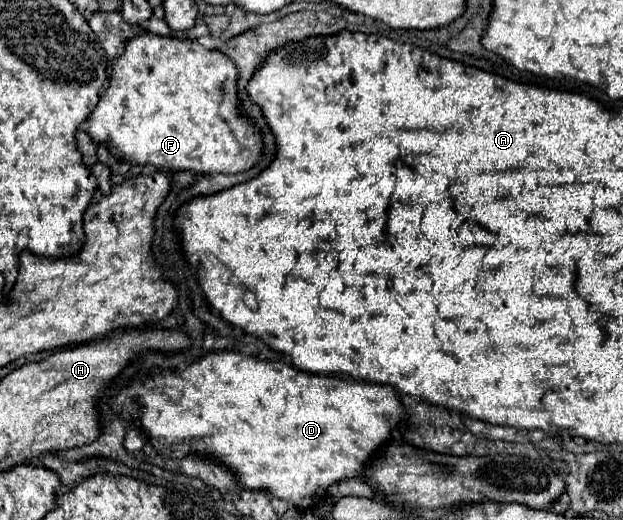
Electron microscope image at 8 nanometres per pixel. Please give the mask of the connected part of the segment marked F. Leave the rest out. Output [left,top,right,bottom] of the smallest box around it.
[88,33,264,175]

